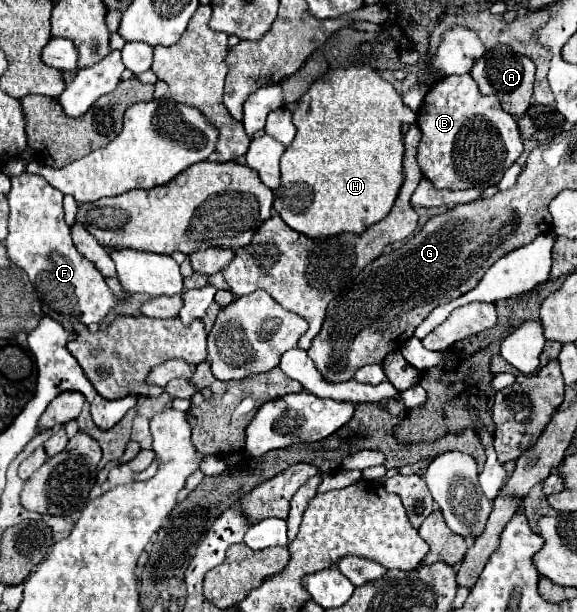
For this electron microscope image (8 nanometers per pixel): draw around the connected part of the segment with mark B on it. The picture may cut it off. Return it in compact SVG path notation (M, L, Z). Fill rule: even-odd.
M470 74L460 76L446 76L440 78L424 98L424 104L418 112L418 126L422 130L422 140L418 144L418 164L422 174L436 186L448 190L462 190L462 188L488 188L502 180L506 168L510 168L518 156L524 152L522 138L512 114L500 108L496 96L484 96L478 90L478 84L472 80Z

